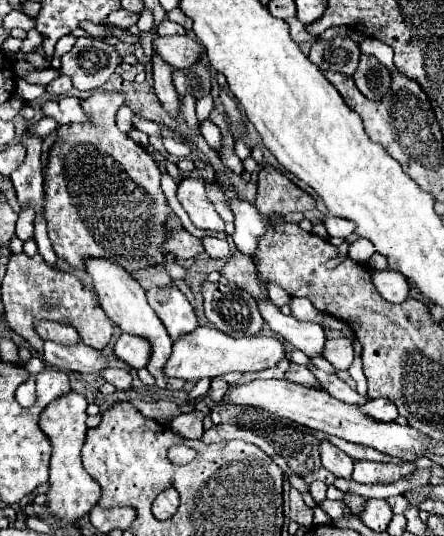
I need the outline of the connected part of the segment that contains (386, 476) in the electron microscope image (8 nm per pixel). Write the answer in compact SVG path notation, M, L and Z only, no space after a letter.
M357 461L351 479L357 483L393 483L399 477L411 473L413 469L415 469L413 463L383 465L375 461Z

